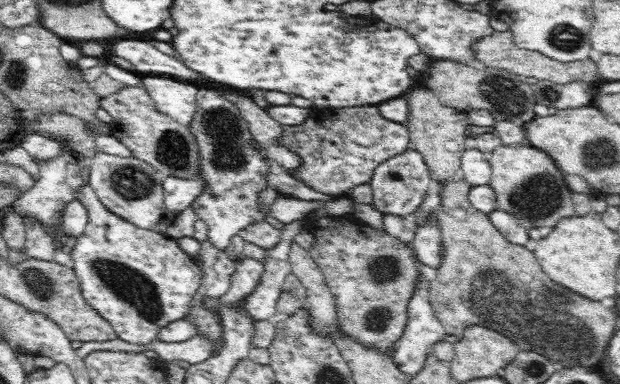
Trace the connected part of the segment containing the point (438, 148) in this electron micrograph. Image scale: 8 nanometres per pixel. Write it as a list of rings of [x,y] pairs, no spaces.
[[[431,89],[411,90],[403,94],[408,103],[409,118],[404,122],[409,131],[409,149],[419,151],[432,177],[438,183],[461,175],[461,157],[465,148],[466,112],[446,107]]]

